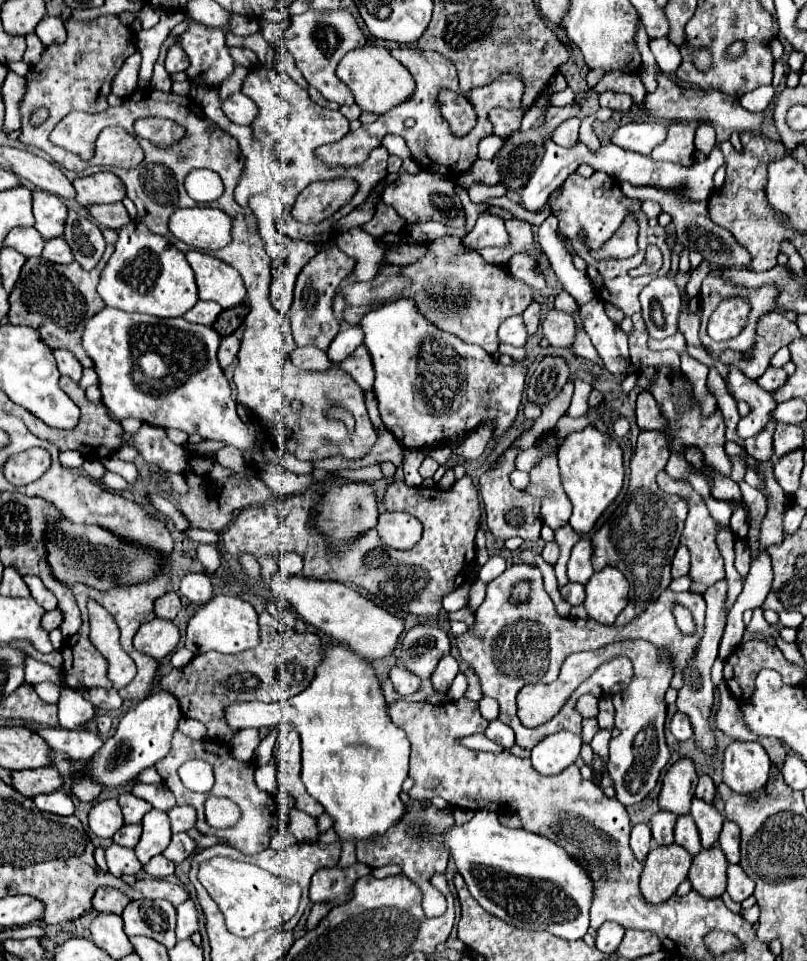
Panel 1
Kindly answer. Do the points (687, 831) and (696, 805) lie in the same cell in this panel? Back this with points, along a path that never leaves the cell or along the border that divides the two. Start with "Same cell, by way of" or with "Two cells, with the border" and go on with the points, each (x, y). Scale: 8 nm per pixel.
Two cells, with the border (690, 813), (690, 815), (694, 818), (697, 828), (699, 829), (702, 848)

